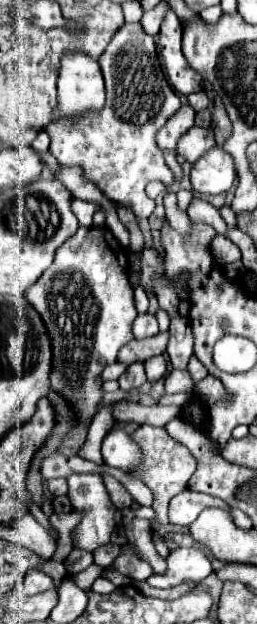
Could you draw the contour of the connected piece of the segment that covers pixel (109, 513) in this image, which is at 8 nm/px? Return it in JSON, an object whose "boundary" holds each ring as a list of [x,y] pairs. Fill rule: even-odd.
{"boundary":[[[72,473],[68,477],[68,499],[72,503],[72,511],[78,511],[82,515],[82,521],[74,527],[72,531],[72,545],[76,549],[84,549],[84,551],[94,551],[102,545],[110,543],[110,535],[116,529],[116,507],[112,505],[108,491],[104,487],[102,475],[94,475],[94,473]]]}

